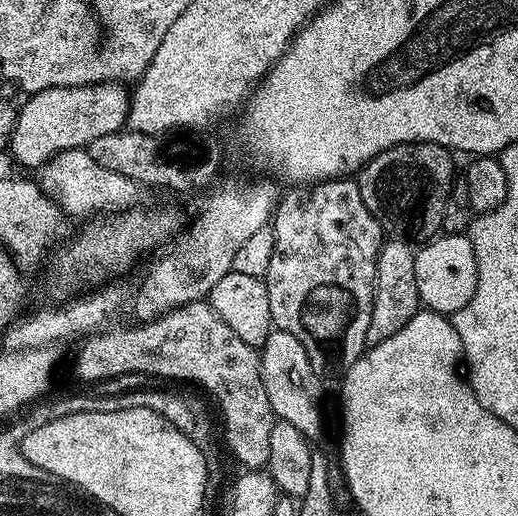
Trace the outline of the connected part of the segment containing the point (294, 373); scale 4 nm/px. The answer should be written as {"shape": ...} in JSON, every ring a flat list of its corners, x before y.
{"shape":[[274,329,259,354,263,389,267,389,267,401,271,401,274,416,280,422,295,425,306,439,316,441,325,431,325,415,321,412,321,383,307,349,303,349,301,342,291,337,291,333]]}

